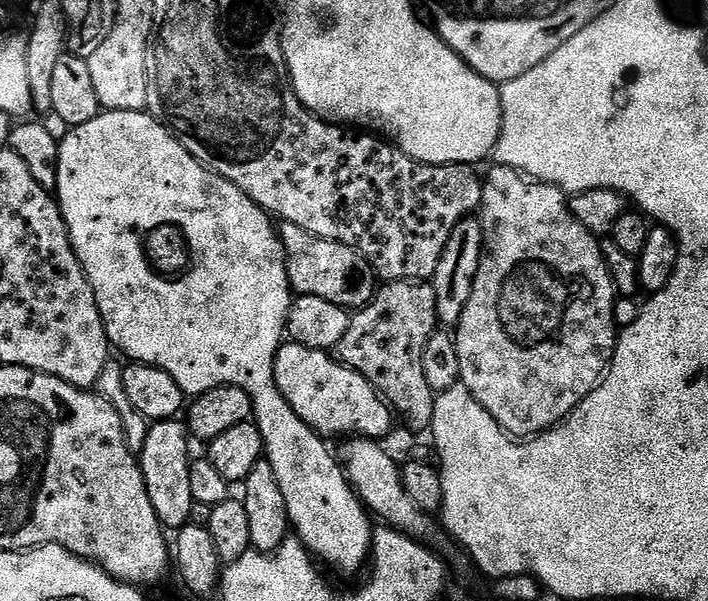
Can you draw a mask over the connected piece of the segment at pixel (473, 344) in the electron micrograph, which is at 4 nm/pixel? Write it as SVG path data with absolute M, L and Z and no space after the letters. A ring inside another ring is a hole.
M492 166L488 176L486 172L483 177L483 182L482 212L488 215L487 223L490 225L490 231L486 236L486 251L480 263L478 278L474 280L474 294L470 294L470 302L466 302L466 310L462 310L460 323L454 328L460 359L460 380L463 387L470 389L488 413L503 426L505 432L517 438L531 438L547 432L557 424L564 423L564 419L602 383L604 374L612 363L612 355L616 353L618 329L614 318L614 306L618 293L604 257L605 249L600 248L601 241L589 228L582 226L582 222L576 220L569 197L563 188L545 184L543 180L529 178L518 168L503 166Z

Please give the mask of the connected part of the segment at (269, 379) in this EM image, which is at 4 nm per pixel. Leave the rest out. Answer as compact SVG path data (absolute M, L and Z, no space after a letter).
M104 110L90 122L75 125L68 137L60 140L60 157L58 158L58 182L54 195L60 206L60 213L68 227L74 250L84 267L84 273L98 302L98 310L104 319L104 329L108 331L108 339L128 355L127 359L142 364L153 364L156 368L166 370L178 382L185 397L195 398L203 392L223 384L236 384L239 388L247 388L252 396L252 416L264 436L266 458L274 466L274 474L278 474L278 484L282 486L282 498L286 498L286 510L293 529L298 530L299 539L307 545L308 551L319 561L325 560L333 564L340 572L352 576L359 570L360 564L367 565L372 551L373 517L364 506L364 501L356 495L356 490L342 467L341 461L332 457L327 448L325 437L315 432L305 420L290 406L276 385L274 362L281 344L286 340L288 312L292 308L294 293L288 280L288 255L284 252L284 242L280 237L273 217L259 208L234 182L219 176L211 168L200 163L183 143L159 119L156 120L144 110Z

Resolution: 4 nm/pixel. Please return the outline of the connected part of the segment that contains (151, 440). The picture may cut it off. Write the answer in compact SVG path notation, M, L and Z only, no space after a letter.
M171 418L153 423L148 429L148 437L144 443L144 451L139 453L140 469L146 478L146 486L150 494L150 502L154 502L154 510L161 524L168 530L179 530L193 519L194 501L190 490L190 455L188 456L188 440L190 429L187 423Z

